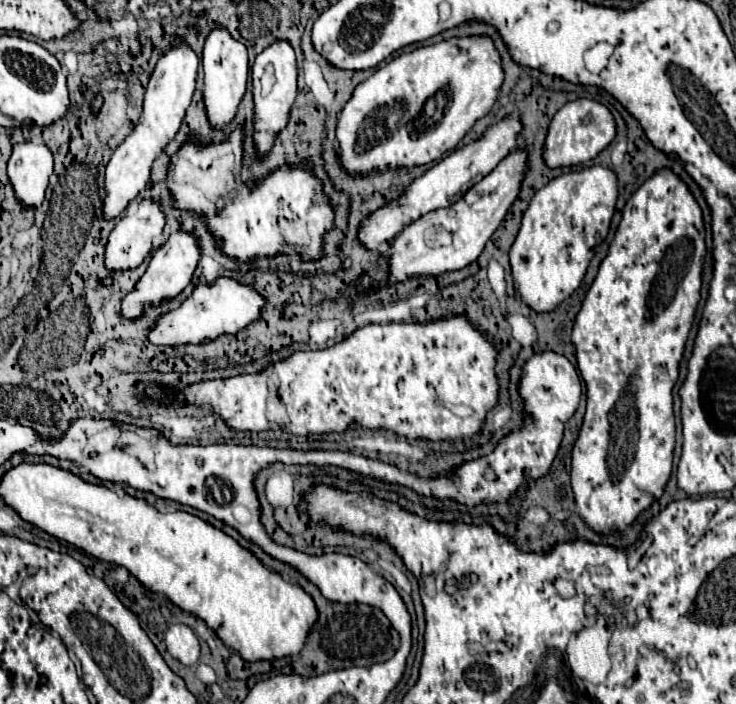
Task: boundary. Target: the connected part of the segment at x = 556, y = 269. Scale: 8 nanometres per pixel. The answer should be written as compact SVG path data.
M601 166L561 174L533 196L509 250L513 286L533 312L553 312L579 288L595 248L609 232L615 202L617 178Z

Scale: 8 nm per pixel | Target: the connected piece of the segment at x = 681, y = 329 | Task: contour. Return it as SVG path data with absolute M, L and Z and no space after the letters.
M671 170L655 172L627 200L615 238L583 300L571 334L579 372L589 388L583 426L573 446L571 486L577 512L595 532L615 532L629 526L641 510L661 496L671 476L675 448L671 388L699 302L703 256L705 228L699 204Z

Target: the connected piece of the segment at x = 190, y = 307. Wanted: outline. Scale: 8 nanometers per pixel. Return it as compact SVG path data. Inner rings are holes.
M219 276L213 284L197 284L185 302L159 316L153 328L149 328L149 342L155 346L187 346L187 344L209 344L219 336L237 334L249 324L261 318L267 298L255 288L255 284L243 284L229 276Z

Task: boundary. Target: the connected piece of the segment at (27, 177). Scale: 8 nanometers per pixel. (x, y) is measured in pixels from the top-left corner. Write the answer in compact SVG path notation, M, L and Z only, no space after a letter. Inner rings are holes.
M17 144L9 158L7 174L19 206L23 210L37 208L45 200L49 176L53 174L53 156L45 144Z

